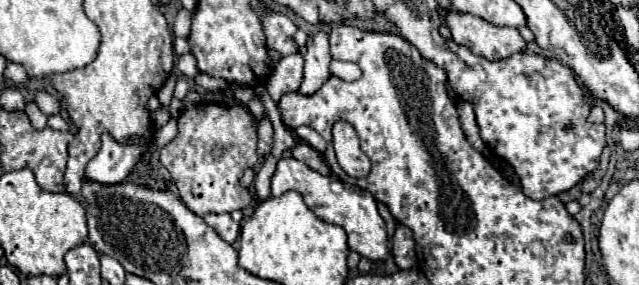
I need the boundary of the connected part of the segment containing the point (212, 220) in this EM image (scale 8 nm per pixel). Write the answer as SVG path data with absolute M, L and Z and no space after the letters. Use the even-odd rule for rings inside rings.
M209 213L203 219L205 219L205 223L209 227L213 227L221 235L223 241L227 241L227 243L235 243L237 241L237 237L239 237L239 223L235 223L229 213L221 213L221 215Z

